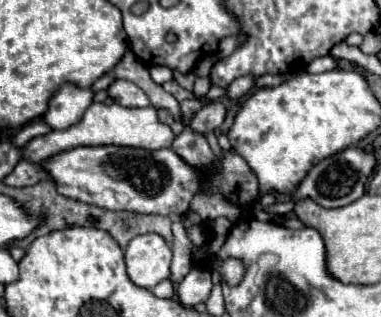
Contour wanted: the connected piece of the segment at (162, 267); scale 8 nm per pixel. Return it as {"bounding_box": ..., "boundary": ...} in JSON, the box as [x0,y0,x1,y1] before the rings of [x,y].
{"bounding_box":[125,235,171,289],"boundary":[[[137,235],[125,249],[129,279],[145,289],[153,289],[171,275],[171,247],[161,235]]]}

